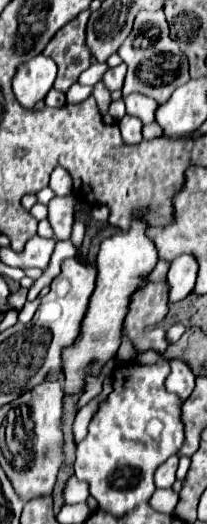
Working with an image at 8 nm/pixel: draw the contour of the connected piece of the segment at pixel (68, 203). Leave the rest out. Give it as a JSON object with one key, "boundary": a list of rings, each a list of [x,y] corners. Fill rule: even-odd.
{"boundary":[[[74,196],[65,197],[53,197],[49,201],[49,223],[55,231],[55,239],[59,241],[65,241],[65,239],[71,239],[71,231],[73,231],[73,223],[75,223],[74,217],[74,205],[77,203],[77,199]]]}

